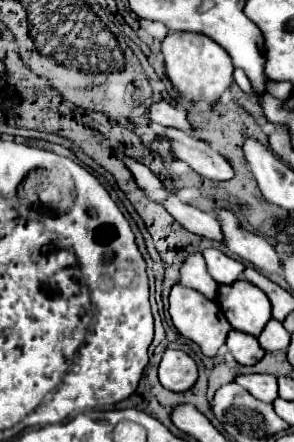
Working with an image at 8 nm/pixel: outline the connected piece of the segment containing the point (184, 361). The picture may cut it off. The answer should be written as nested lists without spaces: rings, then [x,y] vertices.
[[[166,349],[158,367],[158,379],[166,389],[174,393],[184,393],[194,387],[198,379],[198,369],[194,359],[184,351]]]

